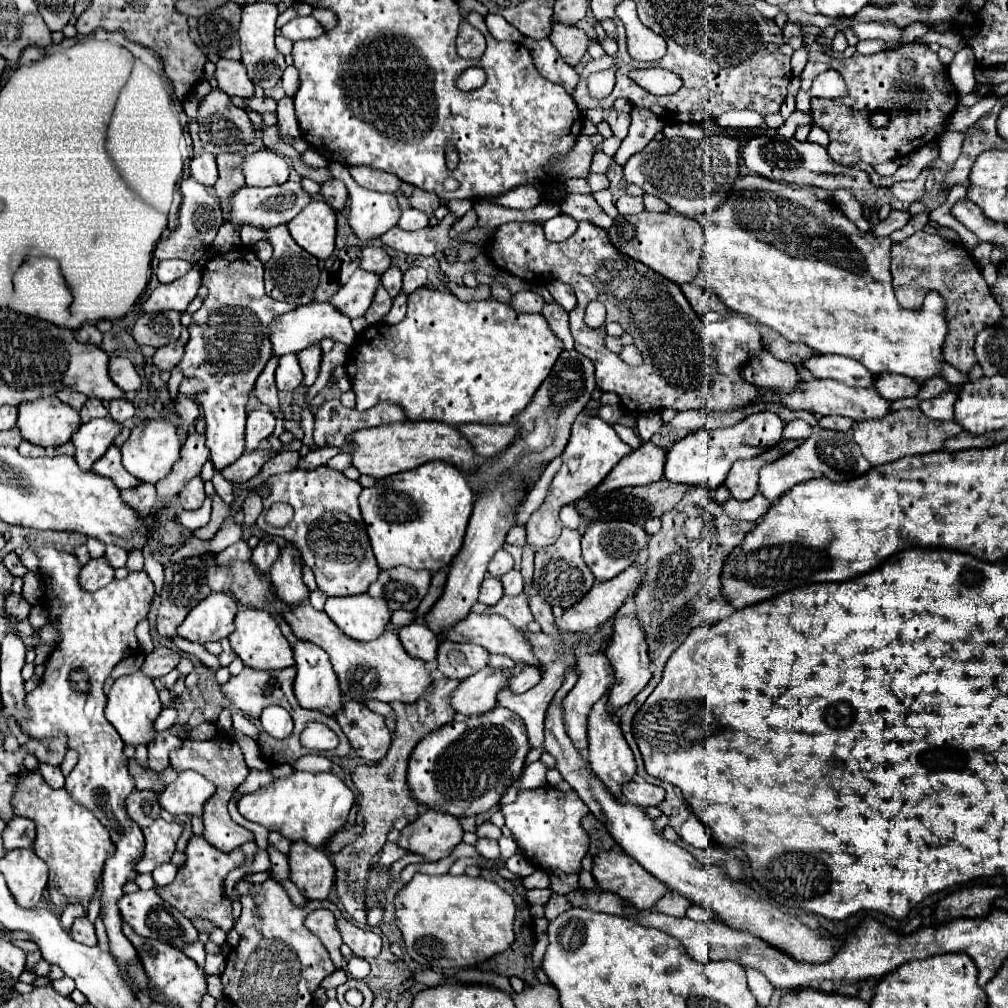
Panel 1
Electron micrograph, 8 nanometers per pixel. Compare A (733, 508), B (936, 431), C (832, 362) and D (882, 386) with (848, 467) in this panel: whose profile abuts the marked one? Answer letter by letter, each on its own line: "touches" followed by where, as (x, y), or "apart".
A: touches (765, 497)
B: touches (860, 448)
C: apart
D: apart

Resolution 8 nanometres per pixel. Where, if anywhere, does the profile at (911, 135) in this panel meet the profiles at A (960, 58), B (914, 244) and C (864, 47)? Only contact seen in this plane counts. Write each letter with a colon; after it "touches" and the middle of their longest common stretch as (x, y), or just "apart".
A: touches (951, 81)
B: apart
C: touches (870, 53)

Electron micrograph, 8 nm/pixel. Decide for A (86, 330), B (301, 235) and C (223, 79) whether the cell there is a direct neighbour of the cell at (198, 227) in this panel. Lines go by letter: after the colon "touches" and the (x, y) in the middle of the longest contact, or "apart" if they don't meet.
A: apart
B: apart
C: apart

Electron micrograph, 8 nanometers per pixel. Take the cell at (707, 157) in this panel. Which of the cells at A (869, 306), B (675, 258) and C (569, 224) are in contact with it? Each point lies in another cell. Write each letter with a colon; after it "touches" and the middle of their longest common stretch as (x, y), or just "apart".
A: touches (721, 203)
B: touches (684, 215)
C: apart

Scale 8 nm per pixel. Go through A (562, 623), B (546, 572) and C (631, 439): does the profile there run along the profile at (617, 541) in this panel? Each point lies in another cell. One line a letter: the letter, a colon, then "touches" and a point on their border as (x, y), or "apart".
A: touches (616, 574)
B: touches (585, 561)
C: apart

